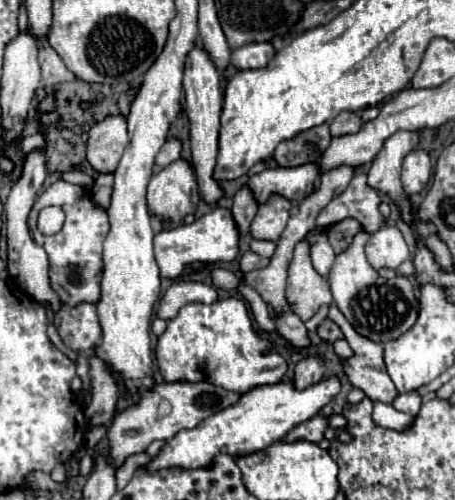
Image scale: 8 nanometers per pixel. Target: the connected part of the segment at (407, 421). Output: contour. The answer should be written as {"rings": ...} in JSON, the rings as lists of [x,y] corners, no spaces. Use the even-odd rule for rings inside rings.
{"rings":[[[374,403],[374,411],[372,411],[372,419],[376,425],[386,427],[386,429],[394,429],[394,431],[404,431],[406,427],[412,425],[412,417],[394,409],[392,405],[386,403]]]}

